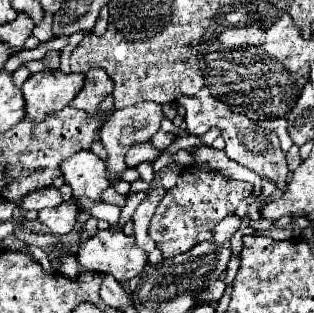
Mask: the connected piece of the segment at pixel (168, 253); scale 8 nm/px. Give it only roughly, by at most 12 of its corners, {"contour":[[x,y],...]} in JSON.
{"contour":[[188,166],[150,236],[164,258],[234,214],[252,184]]}

